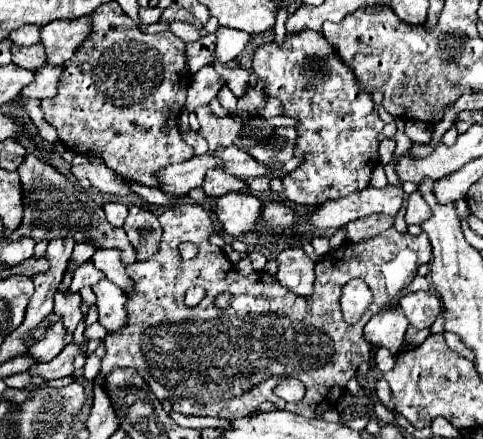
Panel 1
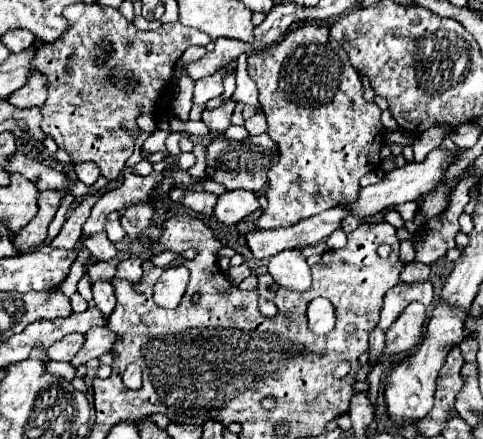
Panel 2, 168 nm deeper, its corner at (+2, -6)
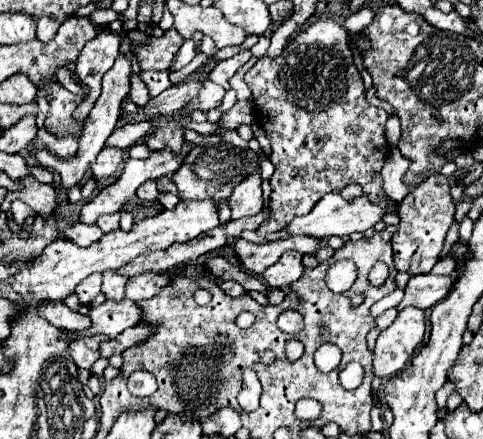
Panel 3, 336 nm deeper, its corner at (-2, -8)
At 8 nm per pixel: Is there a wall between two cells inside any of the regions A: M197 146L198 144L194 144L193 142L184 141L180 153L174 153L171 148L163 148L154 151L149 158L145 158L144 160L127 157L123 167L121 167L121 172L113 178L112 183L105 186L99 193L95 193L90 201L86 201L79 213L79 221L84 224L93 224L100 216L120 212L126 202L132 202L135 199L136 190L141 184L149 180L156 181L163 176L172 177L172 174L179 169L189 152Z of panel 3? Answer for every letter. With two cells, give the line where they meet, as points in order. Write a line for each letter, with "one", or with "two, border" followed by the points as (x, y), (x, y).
A: one

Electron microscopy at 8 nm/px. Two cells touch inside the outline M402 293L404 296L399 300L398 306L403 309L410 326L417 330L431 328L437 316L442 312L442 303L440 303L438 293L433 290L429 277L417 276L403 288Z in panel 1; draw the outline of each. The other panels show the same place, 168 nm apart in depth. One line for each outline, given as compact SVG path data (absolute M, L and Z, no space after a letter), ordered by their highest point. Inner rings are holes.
M417 276L414 278L408 286L403 288L402 293L404 295L410 294L410 292L415 292L415 291L430 291L433 290L433 287L430 283L429 277L424 277L424 276Z
M434 290L410 292L399 300L398 306L403 309L410 326L417 330L431 328L442 312L440 296Z

